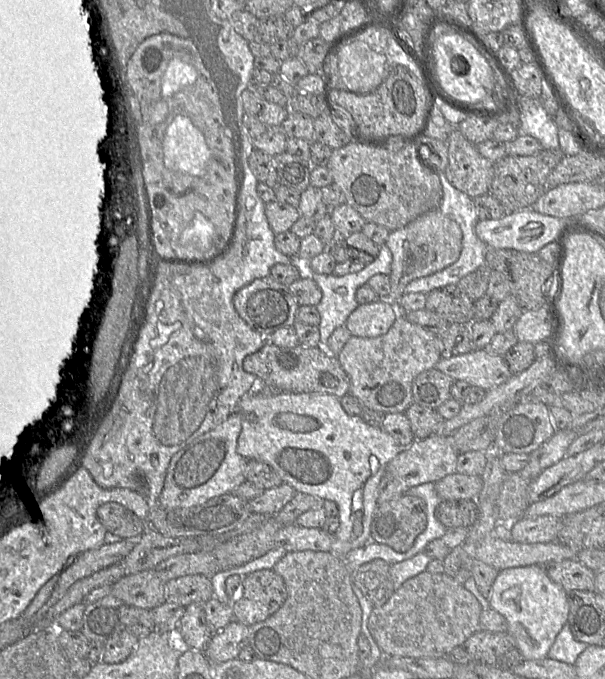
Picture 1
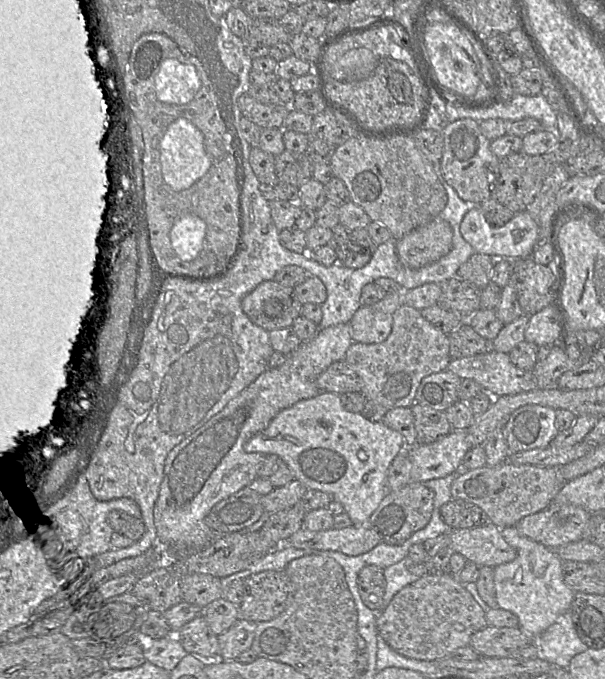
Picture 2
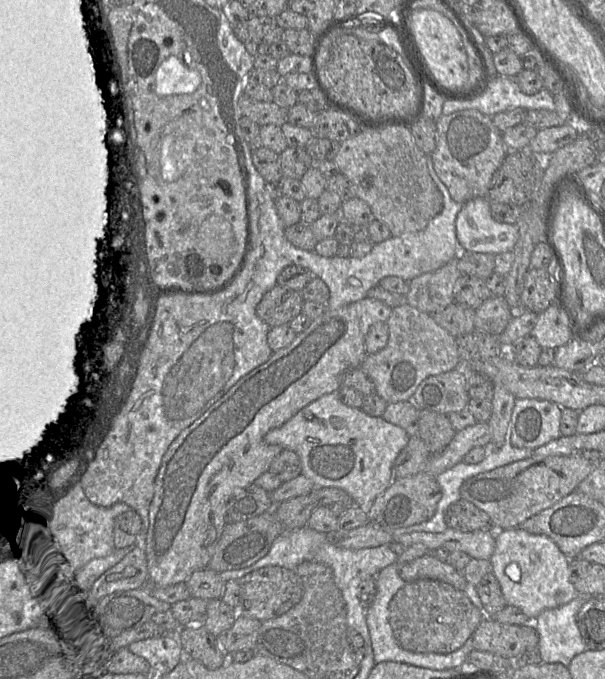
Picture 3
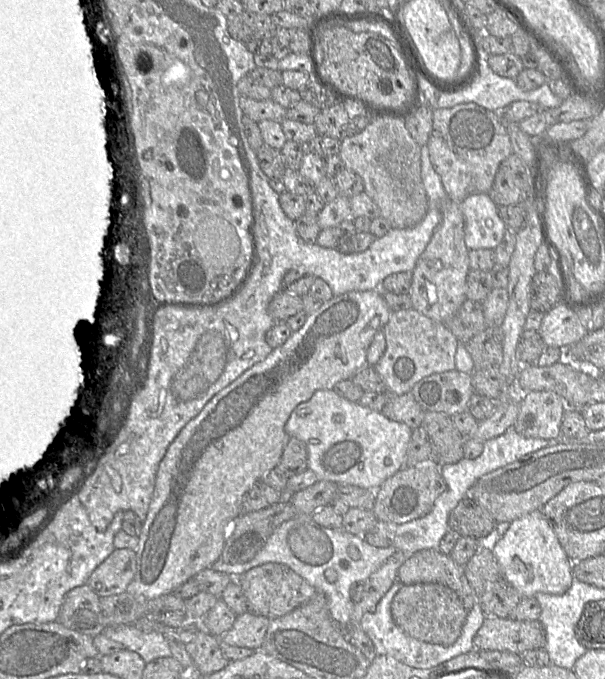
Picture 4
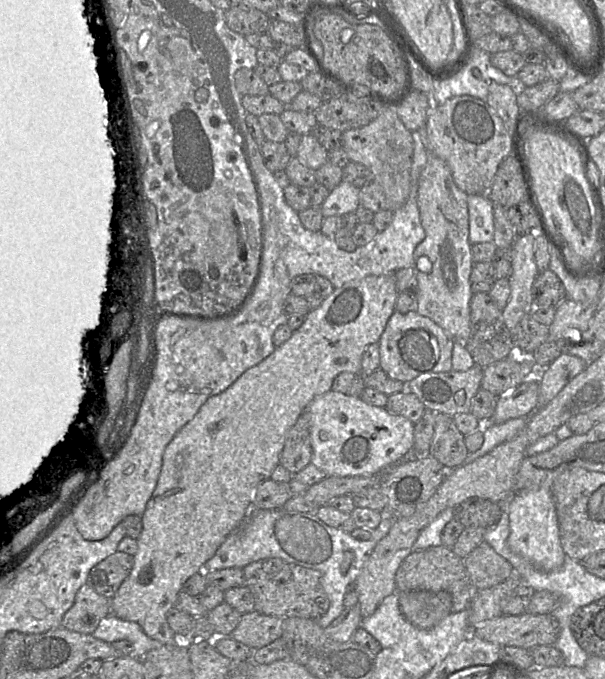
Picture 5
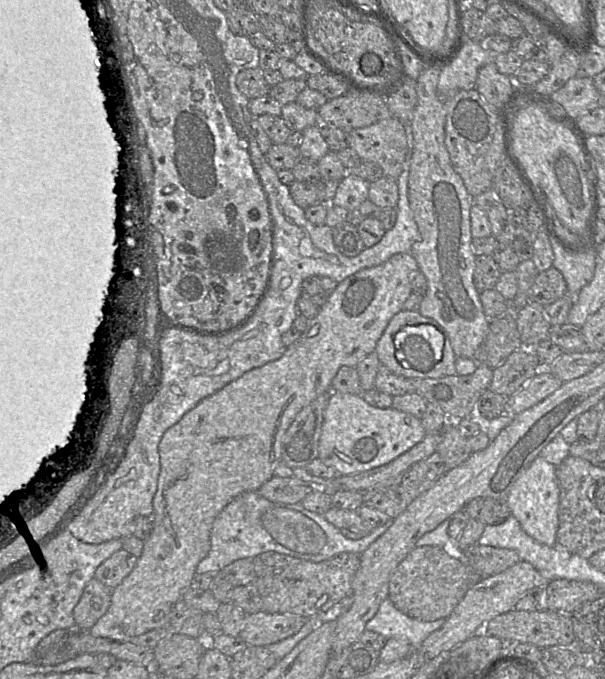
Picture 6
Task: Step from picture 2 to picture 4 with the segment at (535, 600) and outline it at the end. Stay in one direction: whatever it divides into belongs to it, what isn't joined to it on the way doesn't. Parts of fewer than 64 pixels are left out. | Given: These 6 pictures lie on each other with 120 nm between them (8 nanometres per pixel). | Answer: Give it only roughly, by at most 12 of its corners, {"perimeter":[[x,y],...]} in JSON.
{"perimeter":[[542,510],[489,544],[522,597],[570,589],[573,562]]}

